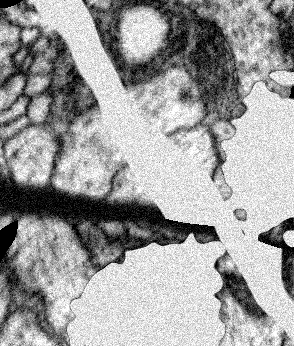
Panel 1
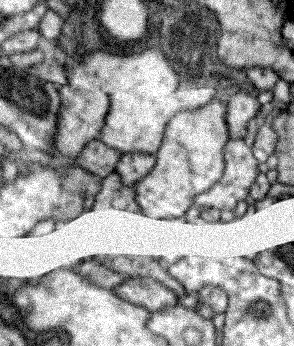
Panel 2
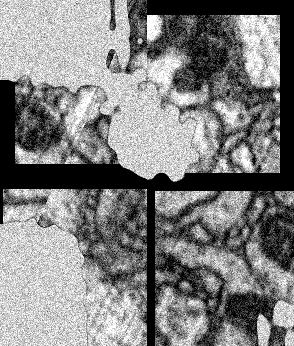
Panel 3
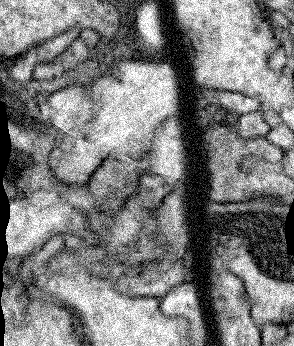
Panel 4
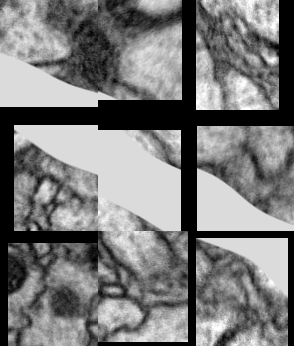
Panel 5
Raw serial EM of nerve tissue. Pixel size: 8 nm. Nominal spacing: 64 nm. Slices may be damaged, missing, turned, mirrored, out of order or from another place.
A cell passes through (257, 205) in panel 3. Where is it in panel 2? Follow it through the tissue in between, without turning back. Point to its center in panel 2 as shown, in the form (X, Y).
(259, 190)

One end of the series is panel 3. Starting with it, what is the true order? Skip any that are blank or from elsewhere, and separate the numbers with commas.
3, 1, 2, 4, 5

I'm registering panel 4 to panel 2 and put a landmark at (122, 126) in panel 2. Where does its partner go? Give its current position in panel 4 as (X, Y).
(116, 122)

